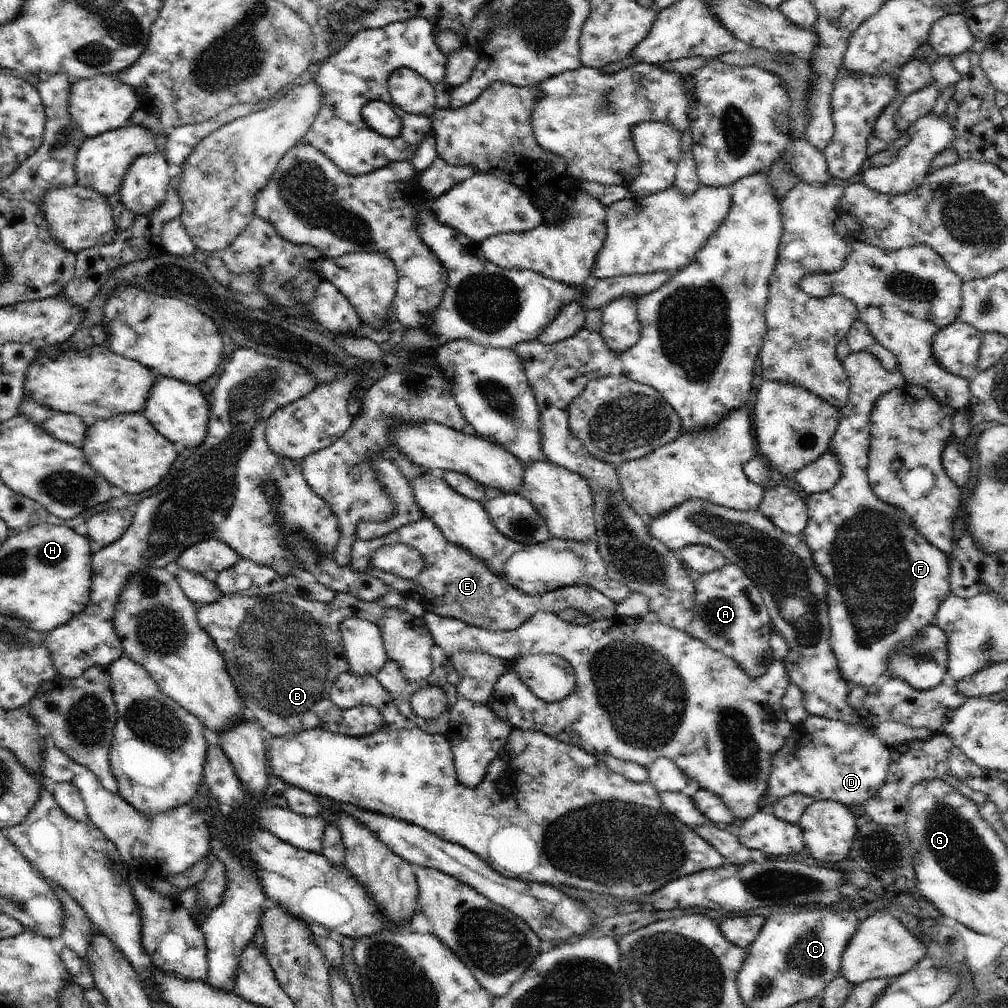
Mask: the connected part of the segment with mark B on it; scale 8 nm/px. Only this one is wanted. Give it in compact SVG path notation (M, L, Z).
M391 590L382 596L378 602L364 602L352 594L337 593L328 603L312 602L304 597L280 593L274 596L246 596L222 595L220 600L201 606L198 610L198 624L212 638L220 656L226 662L228 674L238 688L240 700L244 700L246 715L257 721L261 728L268 730L272 736L296 736L302 730L322 728L326 732L364 738L373 732L380 732L385 726L381 712L368 705L342 708L330 696L330 690L338 675L348 671L348 658L340 632L340 623L345 618L358 617L370 621L375 625L384 616L386 608L399 608L410 612L412 616L424 618L426 610L423 605L401 592Z

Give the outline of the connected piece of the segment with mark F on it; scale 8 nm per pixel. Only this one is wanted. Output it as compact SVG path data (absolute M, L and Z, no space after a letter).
M868 350L850 353L843 362L849 380L849 400L840 408L839 425L830 441L832 454L840 462L840 480L826 492L808 495L806 500L807 524L802 534L812 551L814 564L824 576L828 590L828 616L830 646L836 656L840 676L850 686L870 688L884 678L890 664L890 652L898 644L912 642L918 632L932 624L940 604L948 598L950 589L949 555L930 544L908 522L901 530L894 530L894 508L882 502L874 492L867 477L870 454L870 412L874 402L883 394L904 385L899 370L888 372L874 354Z

